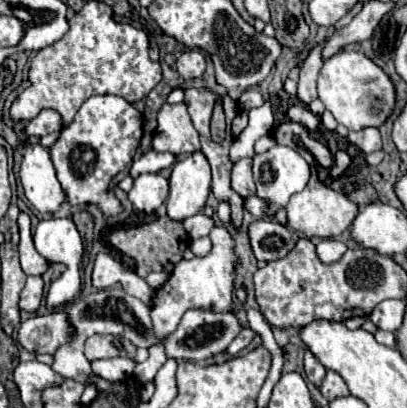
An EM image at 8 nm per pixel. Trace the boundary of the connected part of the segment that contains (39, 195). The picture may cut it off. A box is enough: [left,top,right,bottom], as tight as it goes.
[21,144,65,214]

